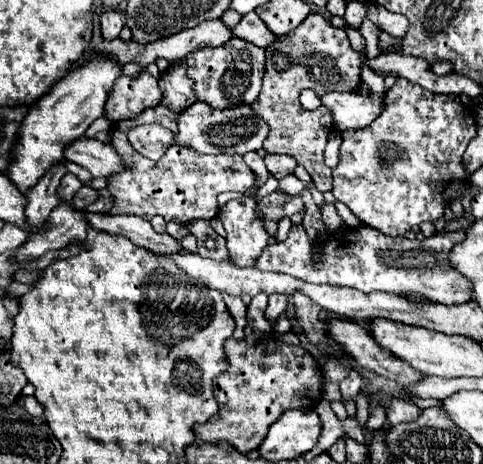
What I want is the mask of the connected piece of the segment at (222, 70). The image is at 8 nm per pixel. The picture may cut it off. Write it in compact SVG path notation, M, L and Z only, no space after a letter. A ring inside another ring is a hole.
M231 38L221 48L201 48L187 58L187 72L195 80L195 94L213 108L231 108L237 104L253 104L261 92L261 78L265 72L265 50L241 38Z

